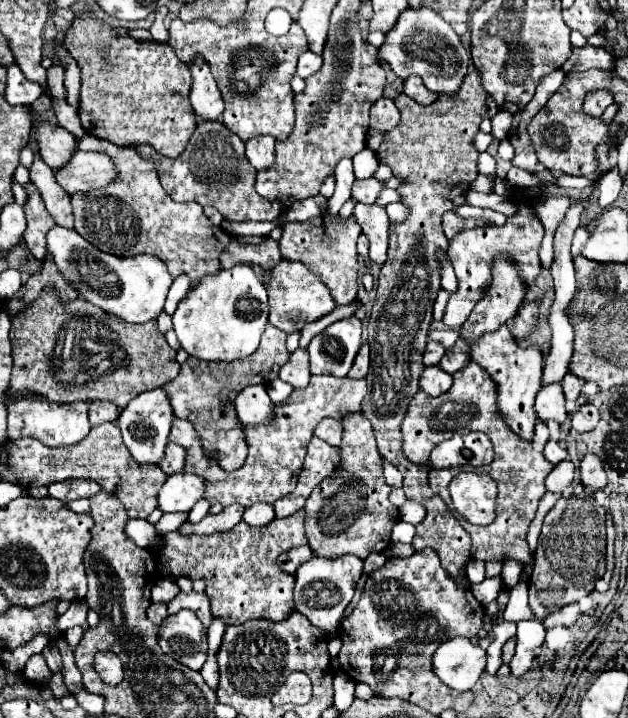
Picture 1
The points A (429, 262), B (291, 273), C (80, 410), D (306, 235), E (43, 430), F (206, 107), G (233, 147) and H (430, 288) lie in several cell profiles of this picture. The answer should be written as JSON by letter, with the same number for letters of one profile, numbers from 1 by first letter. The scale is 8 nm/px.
{"A":1,"B":2,"C":3,"D":4,"E":3,"F":5,"G":6,"H":1}

